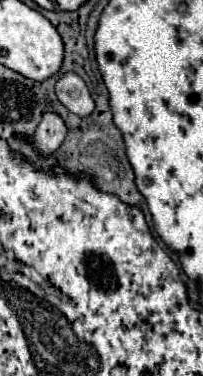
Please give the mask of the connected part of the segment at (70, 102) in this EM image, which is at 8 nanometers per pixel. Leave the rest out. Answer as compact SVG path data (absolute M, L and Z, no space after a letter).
M66 72L58 78L56 96L70 112L78 116L88 116L94 110L94 100L90 98L84 80L74 72Z

